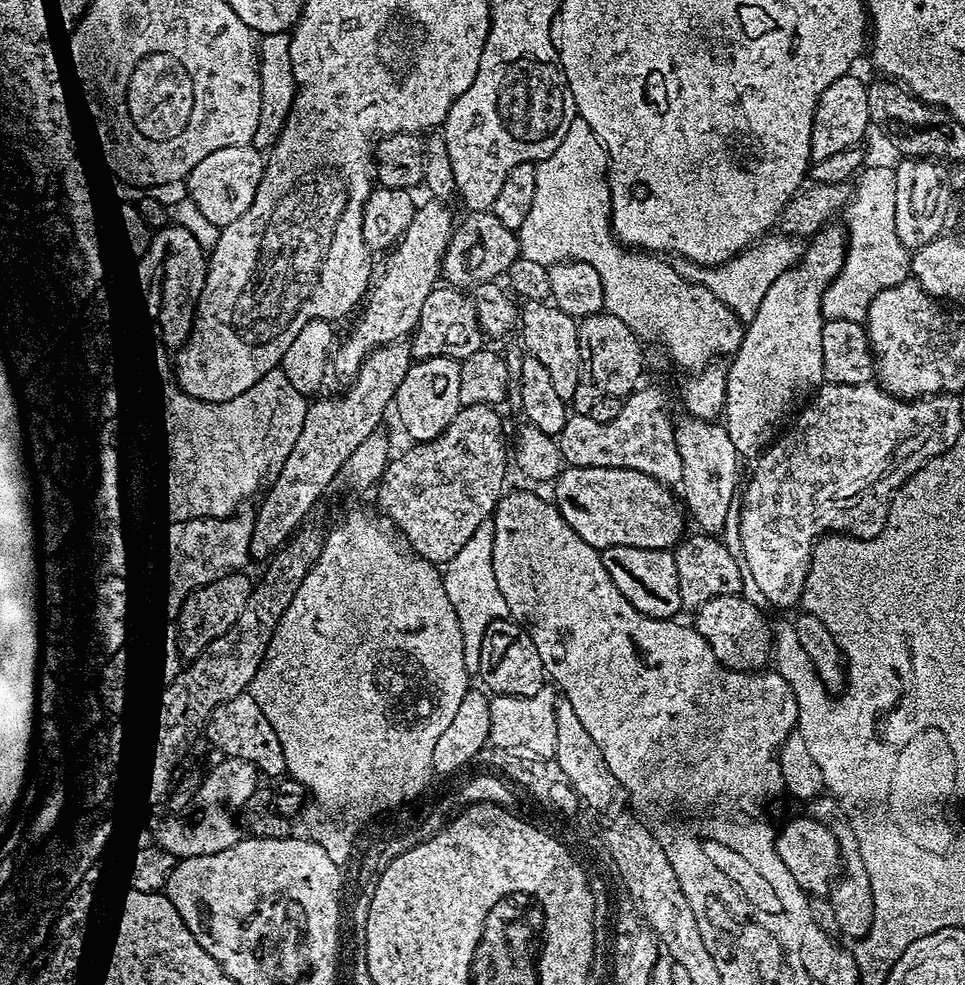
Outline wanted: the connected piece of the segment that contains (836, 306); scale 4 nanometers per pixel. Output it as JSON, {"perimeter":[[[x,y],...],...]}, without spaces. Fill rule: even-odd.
{"perimeter":[[[863,169],[864,177],[855,185],[854,195],[846,205],[848,224],[846,239],[848,256],[844,260],[844,269],[822,298],[822,310],[825,320],[867,321],[870,304],[882,290],[890,290],[898,282],[909,279],[910,254],[898,242],[898,230],[894,226],[894,194],[896,193],[896,169]]]}

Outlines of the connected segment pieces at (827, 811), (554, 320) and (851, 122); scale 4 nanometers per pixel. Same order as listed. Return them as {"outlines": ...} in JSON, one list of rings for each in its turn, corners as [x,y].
{"outlines":[[[[812,792],[806,798],[806,804],[808,804],[807,815],[811,819],[825,824],[834,834],[840,847],[842,875],[833,884],[830,893],[840,931],[844,936],[852,936],[851,938],[862,937],[870,930],[870,926],[874,922],[874,898],[870,890],[870,878],[866,874],[866,866],[862,862],[862,854],[858,850],[858,838],[847,820],[844,819],[839,802],[831,794]]],[[[536,306],[528,313],[528,320],[522,333],[527,351],[538,354],[542,362],[546,362],[546,374],[550,374],[550,382],[554,391],[562,401],[566,410],[576,408],[578,390],[582,390],[584,377],[584,339],[580,333],[580,322],[575,315],[553,306]]],[[[849,74],[830,82],[830,86],[822,90],[822,98],[818,98],[816,108],[808,119],[808,139],[804,145],[805,169],[817,166],[824,158],[831,158],[848,148],[857,147],[867,128],[870,128],[868,84],[860,81],[856,74]]]]}

